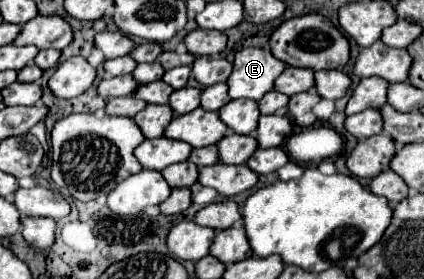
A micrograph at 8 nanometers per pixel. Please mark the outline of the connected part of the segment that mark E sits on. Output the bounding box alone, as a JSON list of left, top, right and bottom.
[228,45,286,100]

